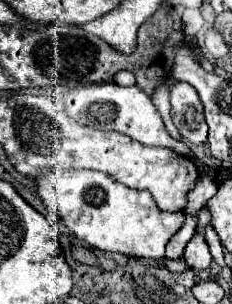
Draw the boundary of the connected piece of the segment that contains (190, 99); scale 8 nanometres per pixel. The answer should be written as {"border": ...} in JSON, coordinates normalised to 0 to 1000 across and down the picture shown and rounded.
{"border":[[[802,270],[741,276],[733,342],[741,342],[741,401],[759,408],[784,454],[828,474],[879,474],[897,447],[897,414],[845,296]]]}

